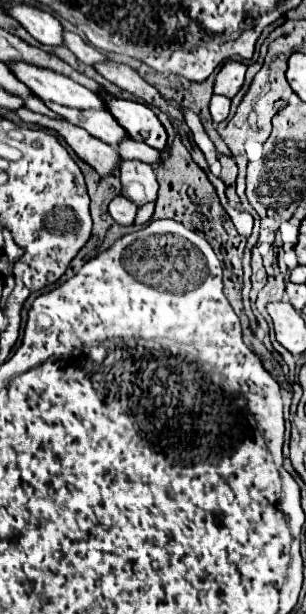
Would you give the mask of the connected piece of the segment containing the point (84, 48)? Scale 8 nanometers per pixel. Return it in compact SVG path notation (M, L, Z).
M64 30L64 46L80 60L80 62L84 62L84 64L96 64L96 62L104 62L106 60L106 56L100 52L100 50L96 50L94 46L90 46L90 44L86 44L76 32L68 32L68 30Z

